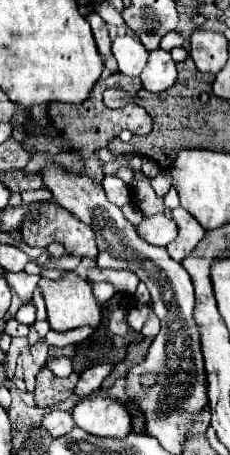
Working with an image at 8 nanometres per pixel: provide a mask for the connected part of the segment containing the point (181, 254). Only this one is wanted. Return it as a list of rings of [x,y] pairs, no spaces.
[[[181,207],[173,209],[171,215],[179,227],[179,235],[173,243],[167,245],[167,251],[175,261],[183,261],[197,247],[197,243],[205,237],[205,229]]]

